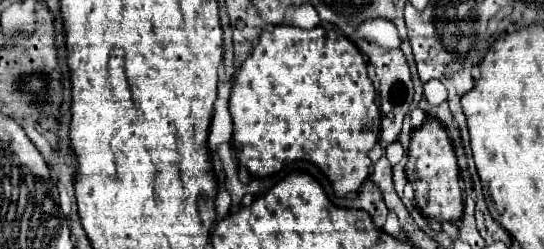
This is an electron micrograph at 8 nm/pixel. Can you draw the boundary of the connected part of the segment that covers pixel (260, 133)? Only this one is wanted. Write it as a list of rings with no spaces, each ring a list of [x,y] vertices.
[[[276,25],[272,31],[262,31],[260,35],[260,41],[258,45],[254,47],[252,55],[242,63],[236,79],[234,79],[234,87],[232,87],[232,93],[230,93],[230,115],[232,115],[232,121],[234,121],[234,149],[236,149],[236,157],[240,161],[240,165],[244,165],[250,175],[254,177],[266,177],[266,175],[274,175],[282,171],[286,166],[296,161],[308,161],[316,163],[324,175],[332,181],[334,185],[334,193],[336,195],[348,195],[348,193],[356,193],[360,189],[360,185],[368,179],[370,175],[370,157],[368,153],[372,151],[372,147],[376,145],[378,141],[378,135],[380,135],[380,111],[378,111],[378,105],[376,105],[376,89],[372,85],[372,79],[368,77],[368,65],[364,61],[364,55],[358,51],[358,47],[342,33],[338,33],[336,29],[324,29],[322,25],[314,27],[314,29],[300,29],[300,27],[294,27],[294,25]]]

